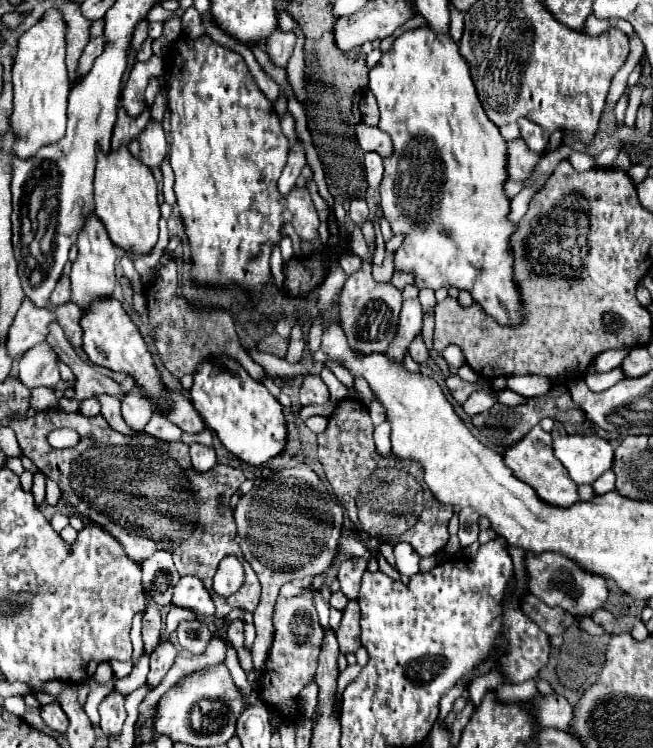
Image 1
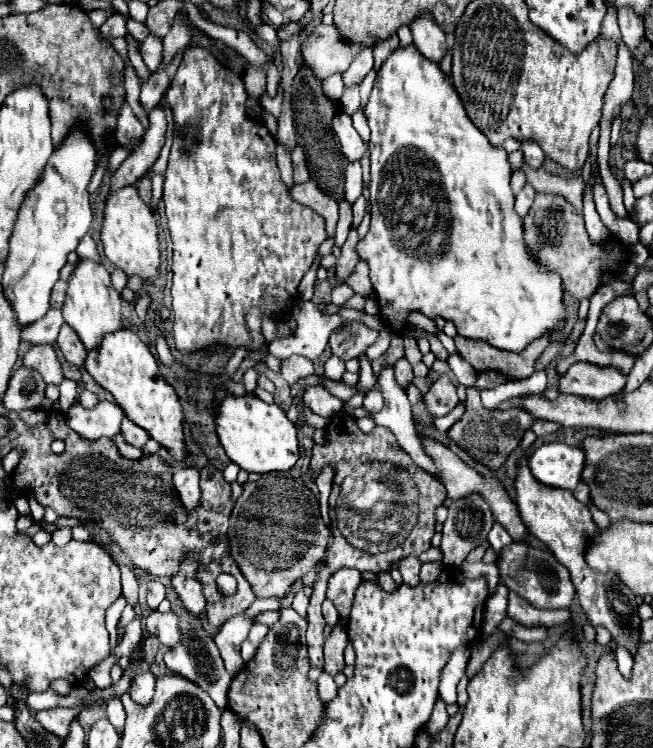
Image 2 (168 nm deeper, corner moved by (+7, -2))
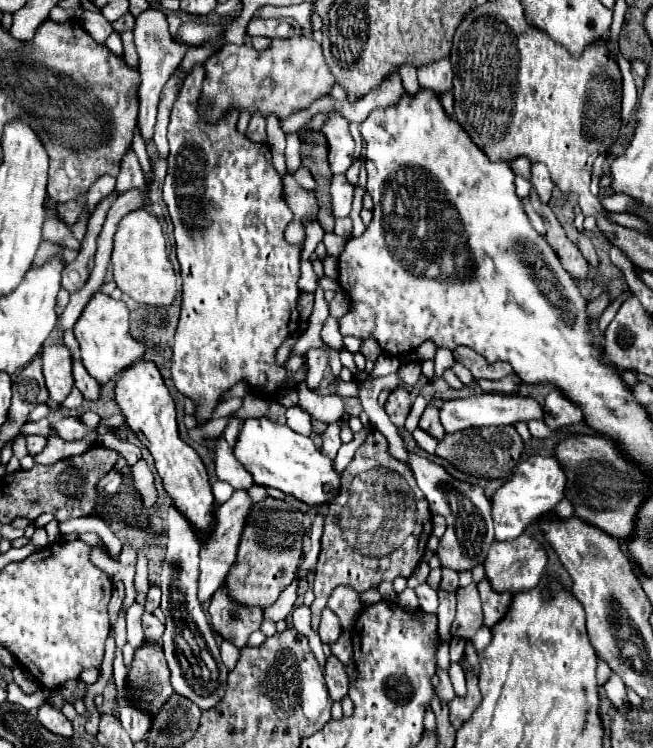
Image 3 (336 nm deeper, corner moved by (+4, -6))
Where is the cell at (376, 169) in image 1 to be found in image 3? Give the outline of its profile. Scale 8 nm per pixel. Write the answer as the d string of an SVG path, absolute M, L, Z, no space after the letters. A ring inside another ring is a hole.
M329 189L331 193L331 211L333 217L347 217L351 211L351 201L353 201L353 189Z

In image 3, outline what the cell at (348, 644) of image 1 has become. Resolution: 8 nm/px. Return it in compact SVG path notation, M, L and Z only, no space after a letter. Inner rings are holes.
M327 657L325 683L327 683L329 697L333 701L343 701L343 697L347 695L347 689L349 689L349 679L347 679L343 663L339 663L339 659L335 659L335 657Z

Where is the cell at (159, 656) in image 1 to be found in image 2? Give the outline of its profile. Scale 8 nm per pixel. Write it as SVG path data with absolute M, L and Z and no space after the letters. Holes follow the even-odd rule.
M148 670L145 675L138 675L131 684L130 696L138 703L150 703L155 692L156 677Z

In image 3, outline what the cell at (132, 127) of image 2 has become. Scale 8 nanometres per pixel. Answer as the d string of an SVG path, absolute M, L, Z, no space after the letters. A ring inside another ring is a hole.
M133 149L127 151L127 155L123 157L123 165L121 165L121 173L117 175L115 189L119 191L119 195L127 193L129 189L145 191L145 177L143 177L141 165L139 165L139 161L137 161Z

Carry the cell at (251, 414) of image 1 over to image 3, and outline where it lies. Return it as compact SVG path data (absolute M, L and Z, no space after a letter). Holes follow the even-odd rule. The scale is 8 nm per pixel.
M247 419L233 453L253 475L257 485L275 487L313 509L329 505L339 493L341 477L335 471L333 461L315 447L311 437L291 431L287 425L279 425L271 419Z

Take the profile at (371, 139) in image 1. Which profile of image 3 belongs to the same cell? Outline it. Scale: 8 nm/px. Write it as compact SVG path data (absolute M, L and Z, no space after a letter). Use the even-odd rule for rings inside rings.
M331 113L325 119L321 133L325 135L327 147L329 147L327 161L329 161L331 173L333 175L345 173L353 163L353 147L355 147L355 141L349 133L347 119L343 119L339 113Z

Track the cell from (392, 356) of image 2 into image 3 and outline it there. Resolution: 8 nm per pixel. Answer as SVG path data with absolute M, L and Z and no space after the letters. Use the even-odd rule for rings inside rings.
M335 379L335 383L337 383L339 397L355 397L357 395L357 383L345 383L341 379Z

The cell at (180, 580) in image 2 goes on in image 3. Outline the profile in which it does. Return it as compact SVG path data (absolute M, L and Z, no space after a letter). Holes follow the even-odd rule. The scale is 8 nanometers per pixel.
M235 491L233 497L219 505L215 511L215 527L209 533L207 541L203 541L203 549L201 549L201 575L199 575L199 601L209 601L211 595L219 589L219 585L225 581L227 571L231 569L231 565L237 559L237 547L239 547L239 539L243 533L243 527L247 523L249 511L253 507L253 501L249 499L247 491Z

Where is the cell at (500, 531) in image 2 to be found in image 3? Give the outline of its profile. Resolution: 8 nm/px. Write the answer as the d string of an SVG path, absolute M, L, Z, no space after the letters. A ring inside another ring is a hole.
M529 457L519 463L513 477L507 479L491 497L491 517L495 521L495 539L507 541L519 537L531 523L537 523L545 515L549 515L555 505L563 499L565 489L565 473L553 457Z

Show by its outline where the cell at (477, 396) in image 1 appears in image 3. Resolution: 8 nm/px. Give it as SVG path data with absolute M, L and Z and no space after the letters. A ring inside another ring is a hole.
M415 429L412 433L413 439L415 439L417 446L424 450L429 454L434 454L435 449L437 447L437 441L431 437L431 435L427 435L425 431L421 431L421 429Z

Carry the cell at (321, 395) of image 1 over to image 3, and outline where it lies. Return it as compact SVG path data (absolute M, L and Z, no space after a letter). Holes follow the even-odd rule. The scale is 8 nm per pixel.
M301 385L297 391L299 391L299 407L307 411L313 419L321 423L335 423L343 417L345 407L339 395L319 395L315 391L309 391L305 385Z

